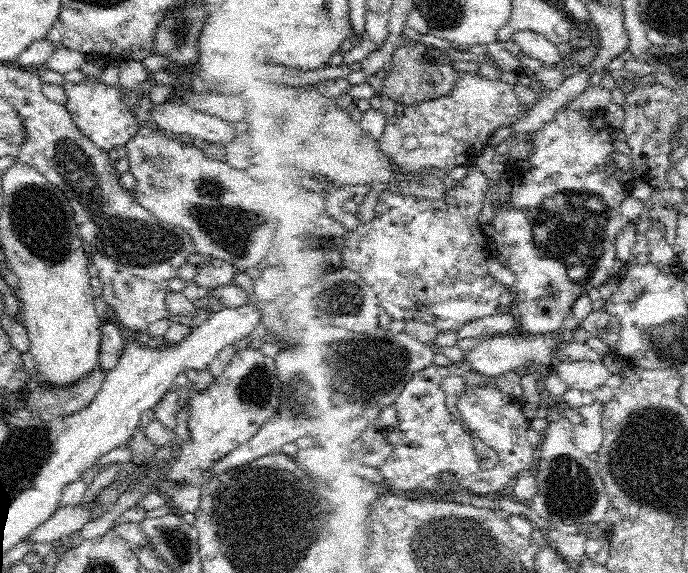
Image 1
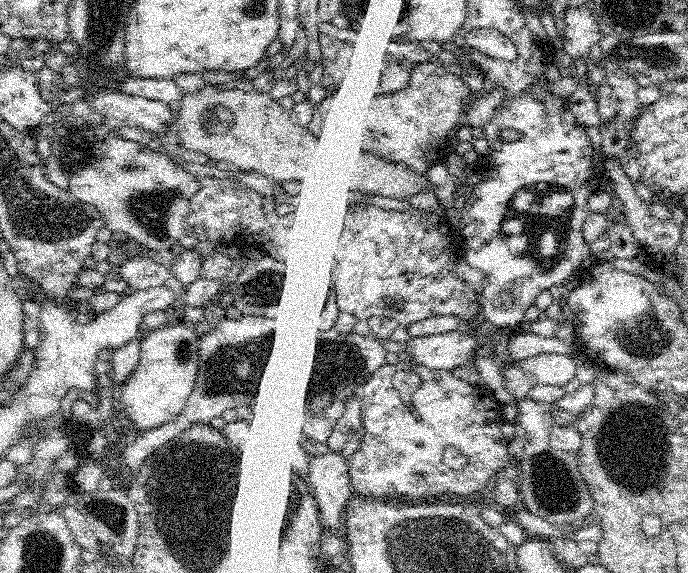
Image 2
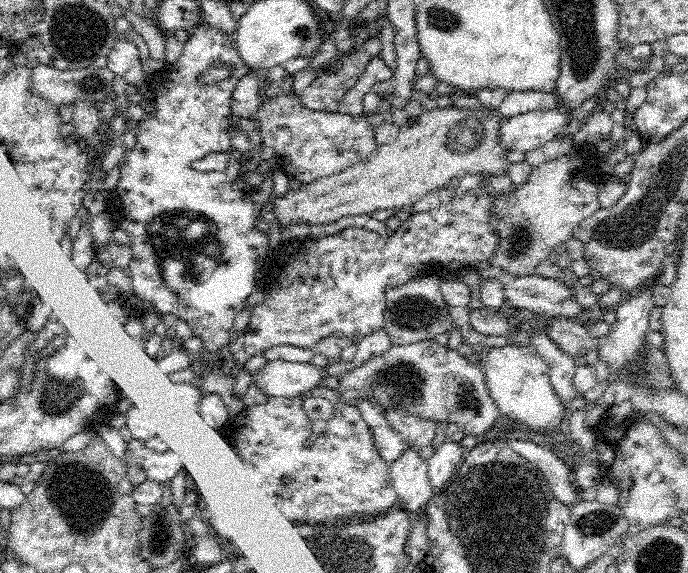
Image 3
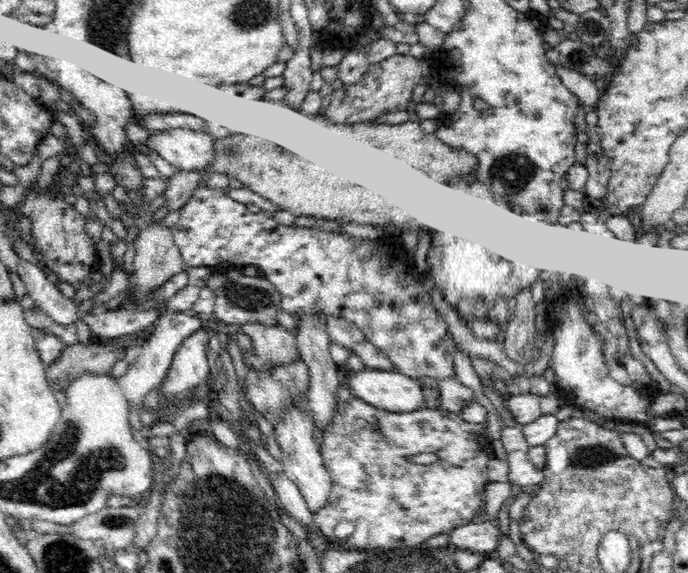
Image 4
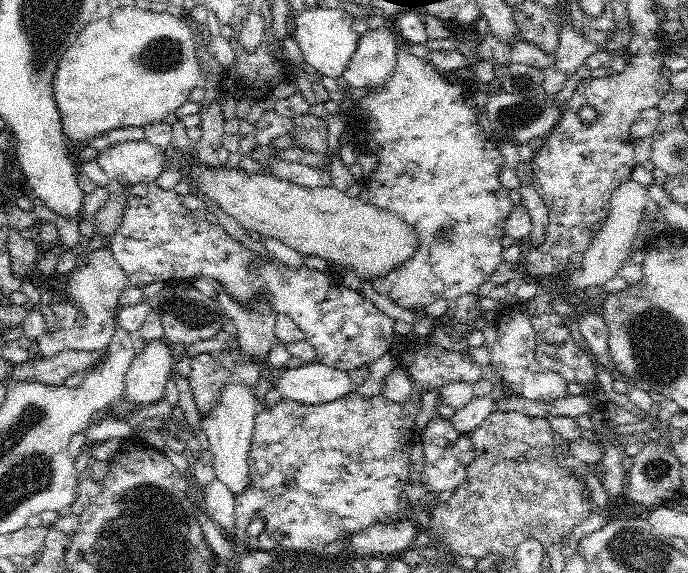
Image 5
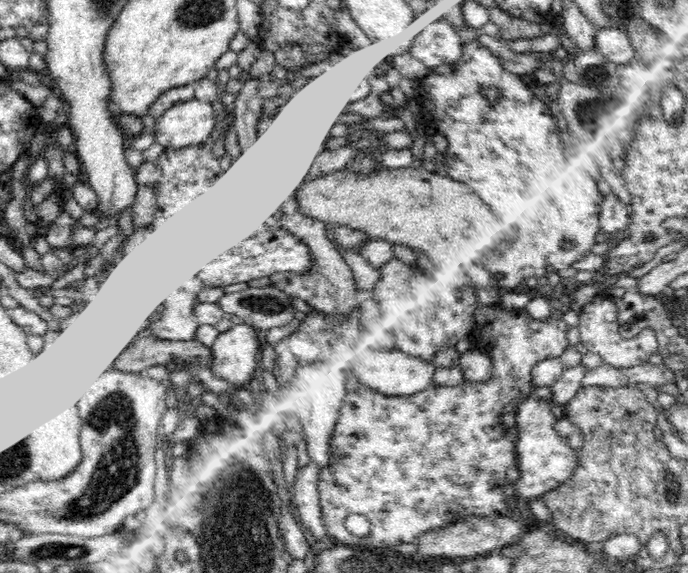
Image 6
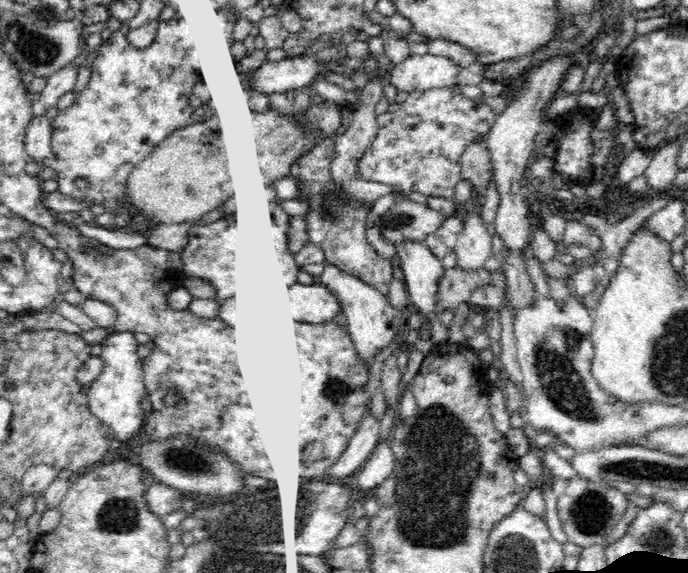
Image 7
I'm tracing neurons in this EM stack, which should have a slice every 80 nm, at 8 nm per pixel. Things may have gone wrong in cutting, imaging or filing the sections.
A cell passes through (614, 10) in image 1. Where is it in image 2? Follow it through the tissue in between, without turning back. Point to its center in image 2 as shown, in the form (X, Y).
(582, 30)

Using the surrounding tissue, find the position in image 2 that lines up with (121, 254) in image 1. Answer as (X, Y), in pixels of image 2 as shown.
(35, 231)

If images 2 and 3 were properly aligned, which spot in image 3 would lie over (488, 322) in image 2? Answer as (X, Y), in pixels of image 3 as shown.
(227, 352)

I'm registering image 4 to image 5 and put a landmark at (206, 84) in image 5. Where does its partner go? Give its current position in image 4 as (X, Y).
(291, 45)

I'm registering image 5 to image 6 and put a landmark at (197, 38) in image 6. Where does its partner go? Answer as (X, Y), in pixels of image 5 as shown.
(151, 88)

